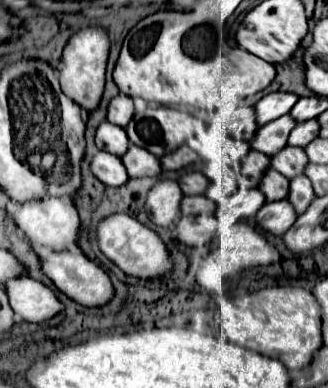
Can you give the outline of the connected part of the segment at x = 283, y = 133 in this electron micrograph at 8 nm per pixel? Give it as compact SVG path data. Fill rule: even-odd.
M289 114L277 118L275 122L269 122L267 126L261 126L259 134L255 134L253 148L259 152L265 152L269 156L281 152L287 146L287 138L289 138L289 132L293 130L293 126L295 126L295 120Z

